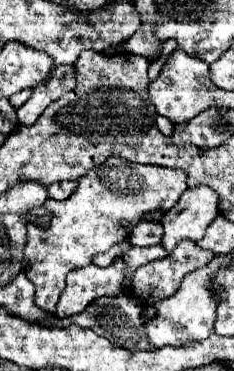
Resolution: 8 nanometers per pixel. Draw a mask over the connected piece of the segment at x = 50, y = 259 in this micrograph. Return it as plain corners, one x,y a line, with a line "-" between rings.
107,157
105,163
89,169
87,175
83,175
77,181
75,193
71,193
65,201
47,199
45,209
51,213
49,227
39,227
35,223
27,225
27,245
23,255
23,273
33,281
35,285
35,305
41,307
47,313
55,313
57,301
65,289
65,277
75,267
91,265
93,255
107,251
111,245
115,245
121,239
127,239
131,233
131,227
137,225
147,211
169,211
179,197
185,191
185,171
183,169
169,169
159,165
143,165
133,163
119,157

